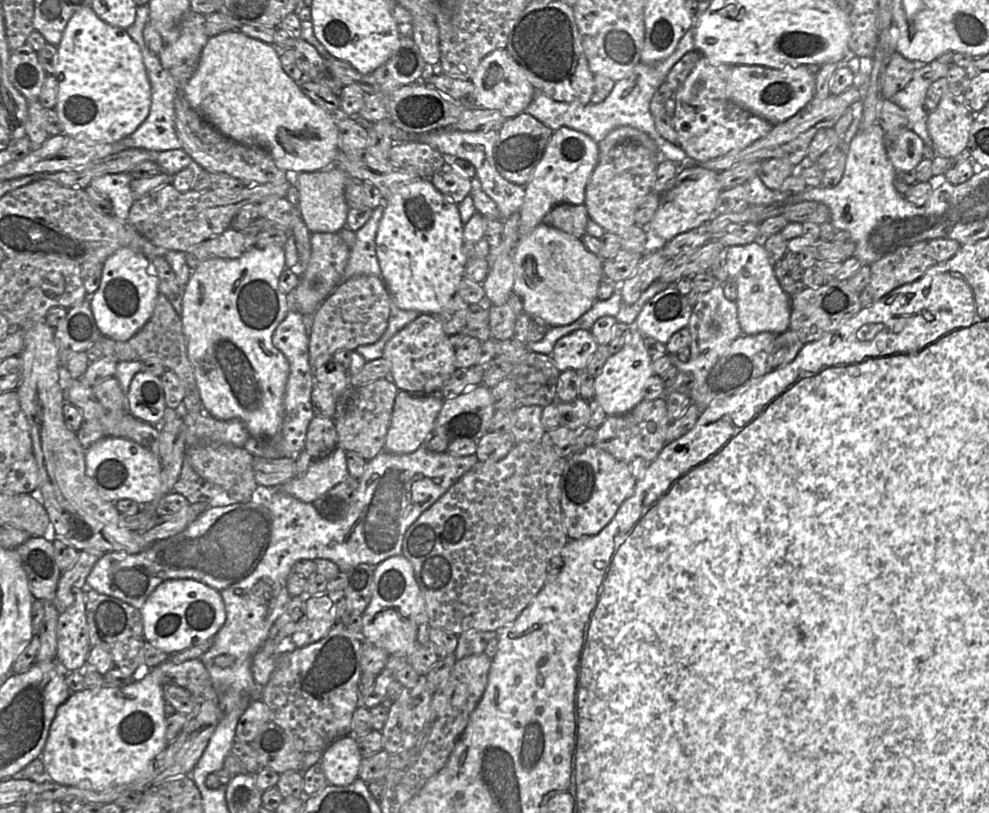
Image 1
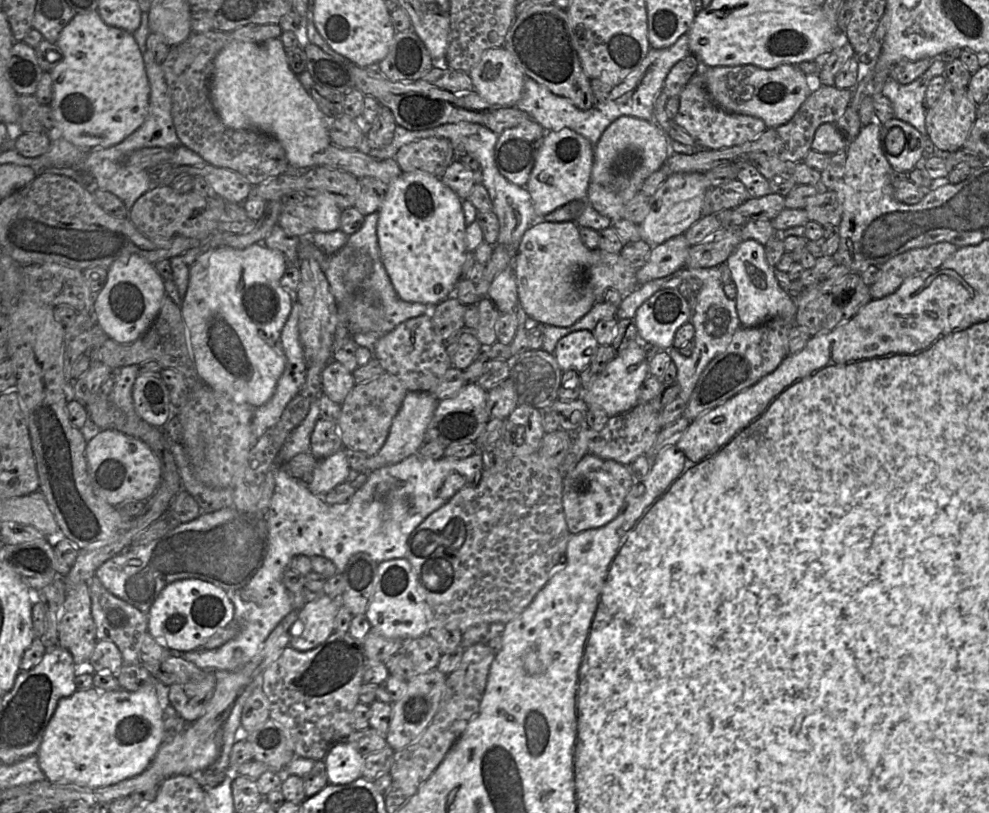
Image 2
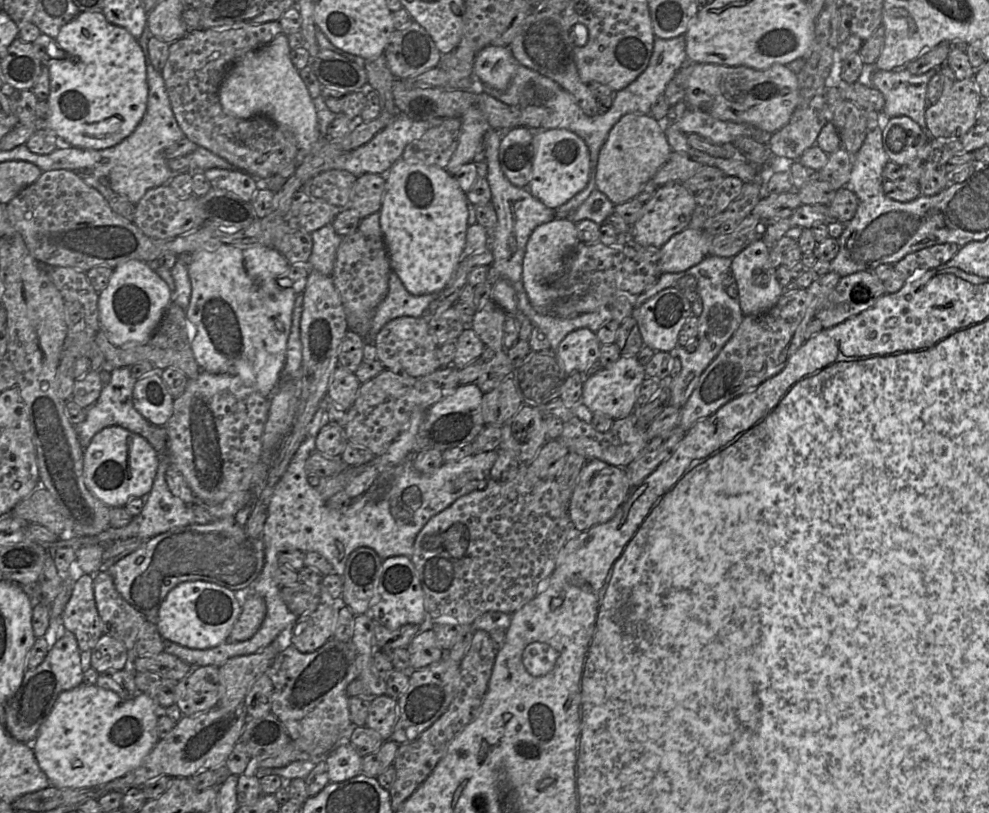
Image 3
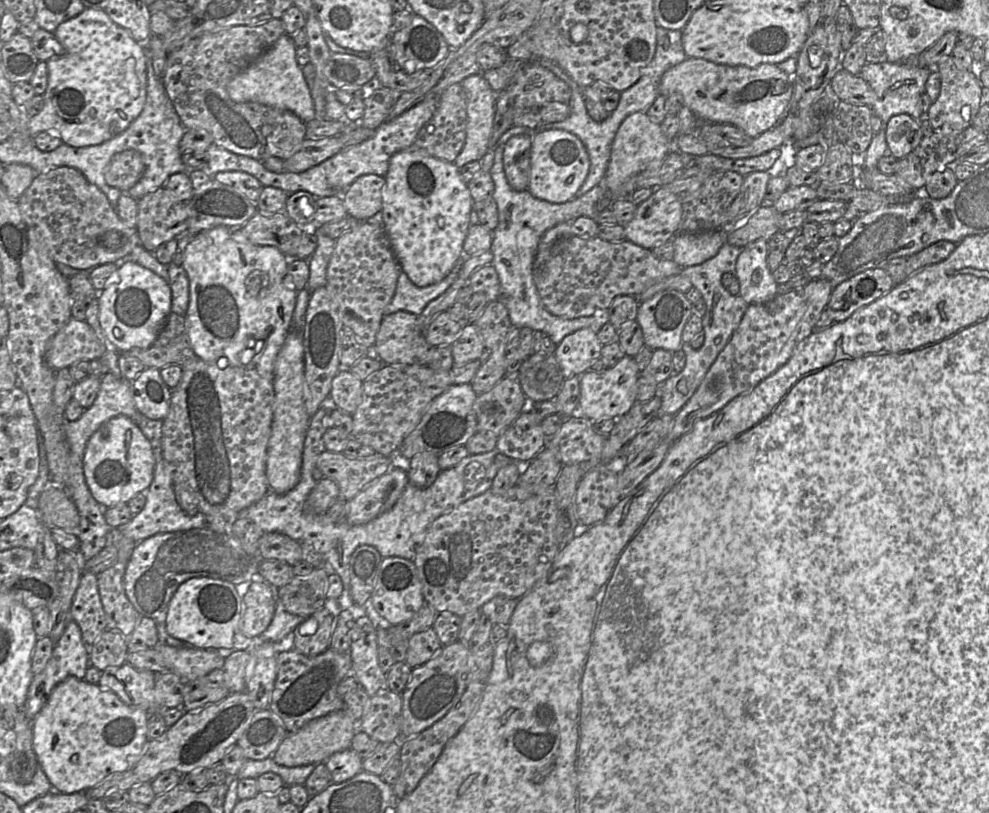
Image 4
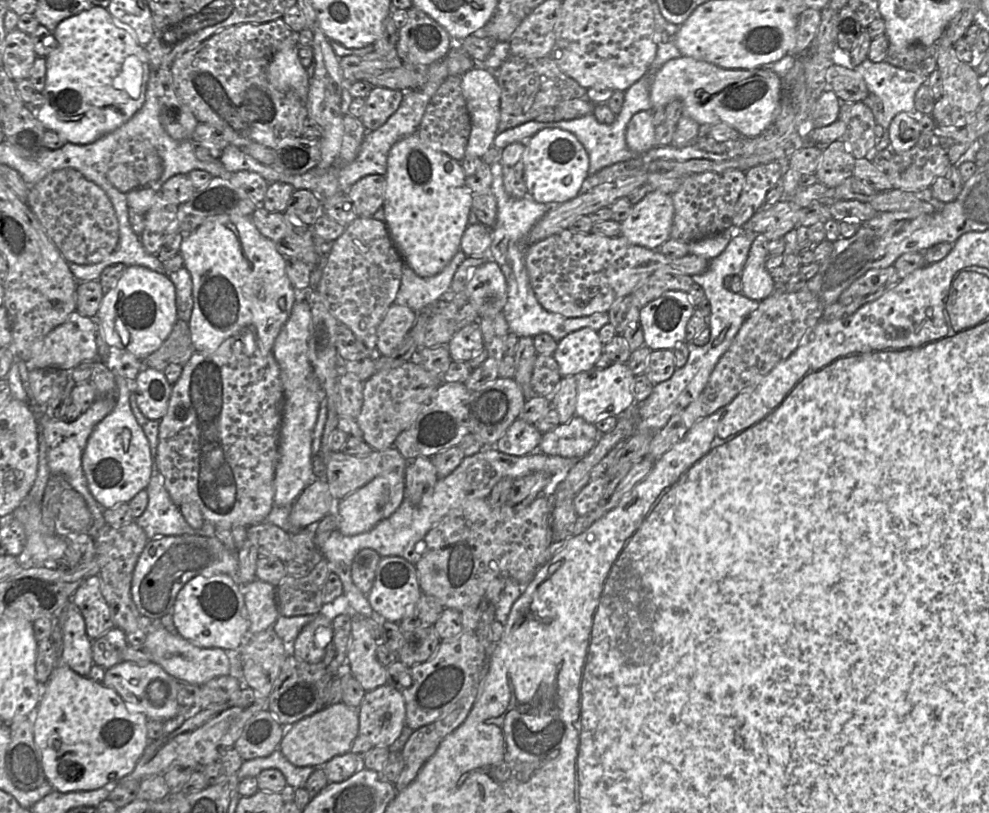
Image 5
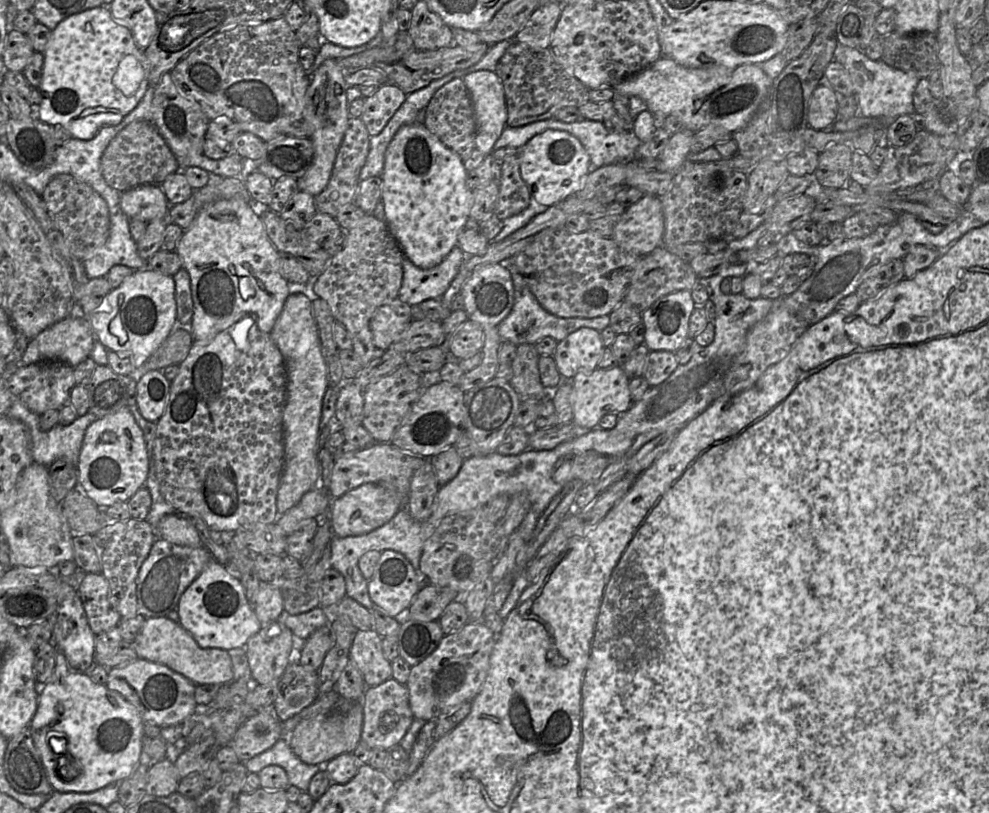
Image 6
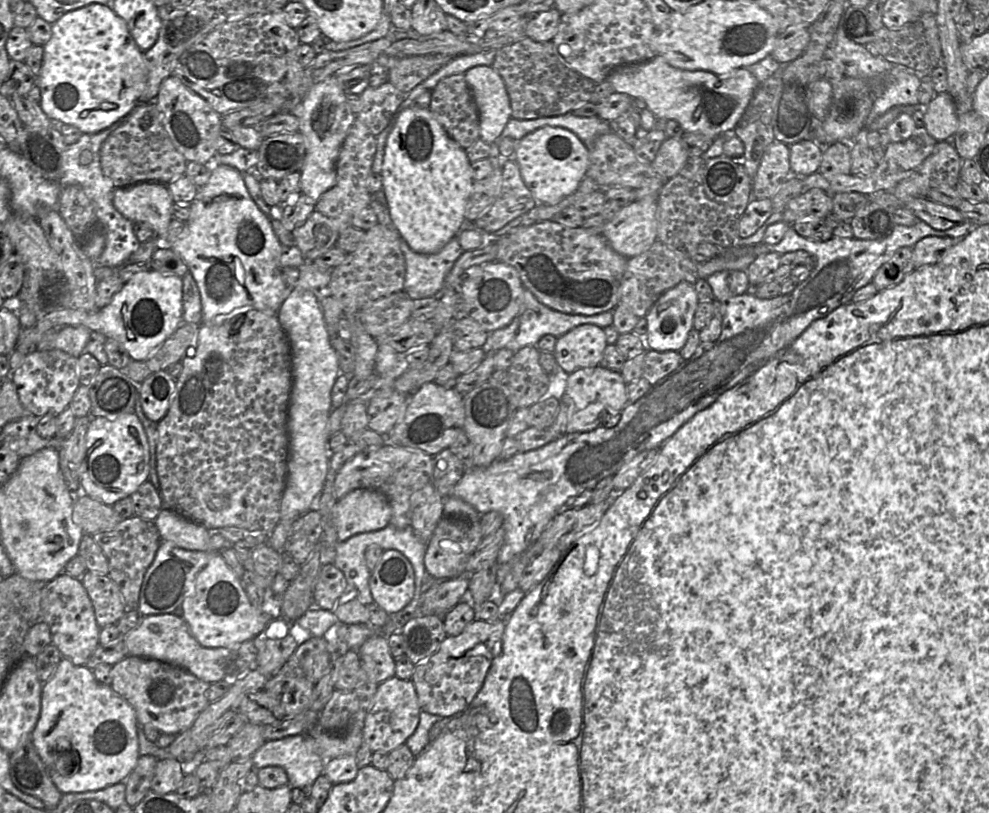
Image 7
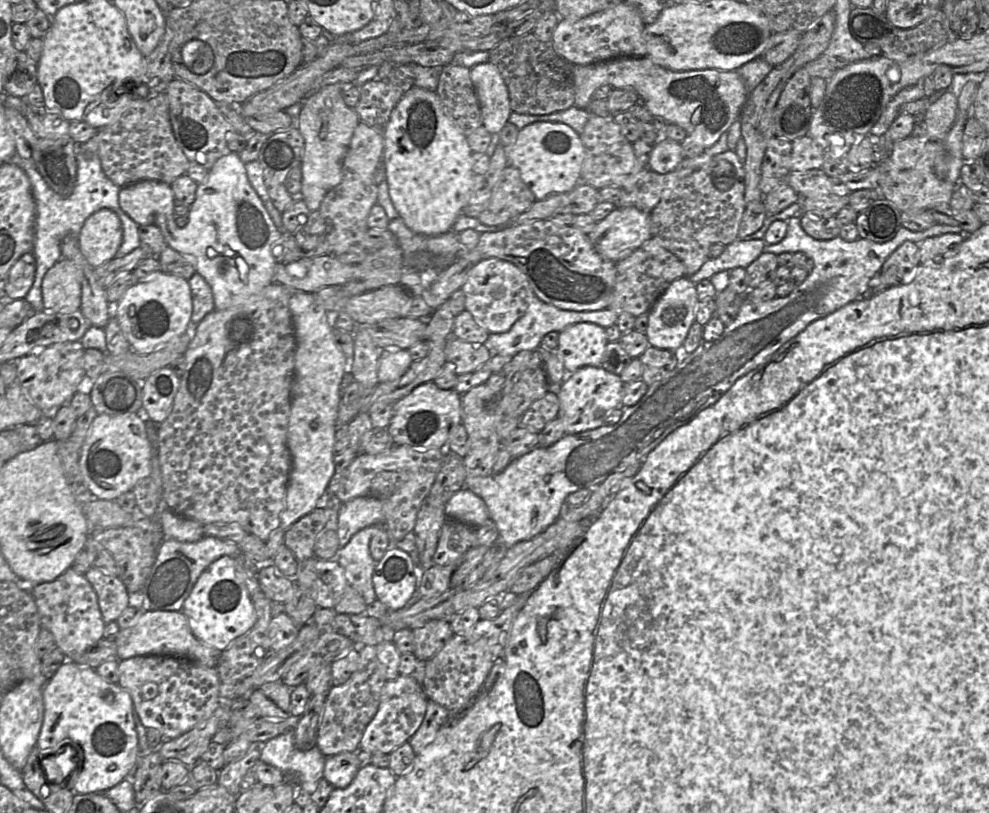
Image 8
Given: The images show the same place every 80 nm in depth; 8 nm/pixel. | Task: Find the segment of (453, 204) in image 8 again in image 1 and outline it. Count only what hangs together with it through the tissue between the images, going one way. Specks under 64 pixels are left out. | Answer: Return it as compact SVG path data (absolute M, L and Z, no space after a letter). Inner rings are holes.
M430 180L410 182L384 203L375 240L382 279L398 308L438 315L464 278L464 226L458 204L442 195Z

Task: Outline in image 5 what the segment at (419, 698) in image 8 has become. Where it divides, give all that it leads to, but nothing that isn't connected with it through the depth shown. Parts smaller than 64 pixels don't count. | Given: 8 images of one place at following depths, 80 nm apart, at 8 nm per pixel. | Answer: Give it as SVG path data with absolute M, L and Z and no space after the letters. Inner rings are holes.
M385 684L372 691L367 691L359 710L359 735L367 737L374 746L390 747L405 727L406 705L401 691Z

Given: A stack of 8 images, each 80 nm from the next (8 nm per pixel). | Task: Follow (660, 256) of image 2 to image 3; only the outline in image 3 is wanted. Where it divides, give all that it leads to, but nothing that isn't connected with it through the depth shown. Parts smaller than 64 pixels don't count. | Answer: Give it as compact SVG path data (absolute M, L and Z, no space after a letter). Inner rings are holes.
M687 227L660 248L658 268L662 273L678 273L700 263L709 255L713 237L703 230Z

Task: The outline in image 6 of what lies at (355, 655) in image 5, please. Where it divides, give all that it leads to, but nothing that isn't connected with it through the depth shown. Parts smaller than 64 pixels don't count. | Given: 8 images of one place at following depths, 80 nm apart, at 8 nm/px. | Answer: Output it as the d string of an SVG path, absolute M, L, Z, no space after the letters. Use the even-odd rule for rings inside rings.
M358 630L353 636L350 660L356 664L367 687L392 678L392 666L383 656L382 642L383 638L375 630Z

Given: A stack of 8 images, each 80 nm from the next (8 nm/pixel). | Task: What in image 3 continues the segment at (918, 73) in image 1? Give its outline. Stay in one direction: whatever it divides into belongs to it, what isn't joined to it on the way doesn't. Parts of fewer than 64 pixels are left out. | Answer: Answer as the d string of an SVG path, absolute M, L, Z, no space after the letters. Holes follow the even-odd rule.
M905 67L890 71L875 70L872 85L885 98L881 113L886 117L907 116L924 130L928 83L939 71L940 67L935 67L924 74L913 75Z

